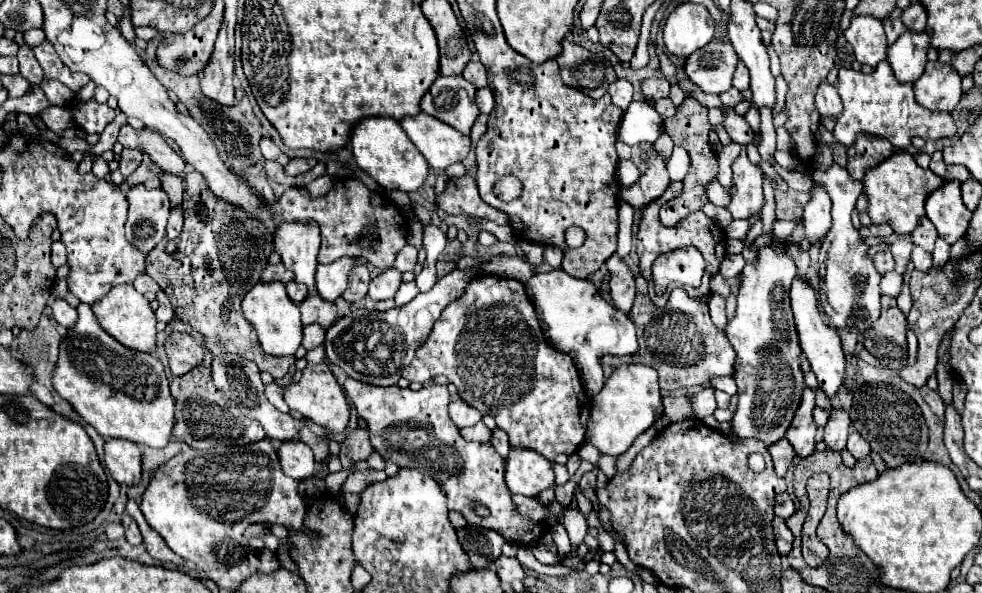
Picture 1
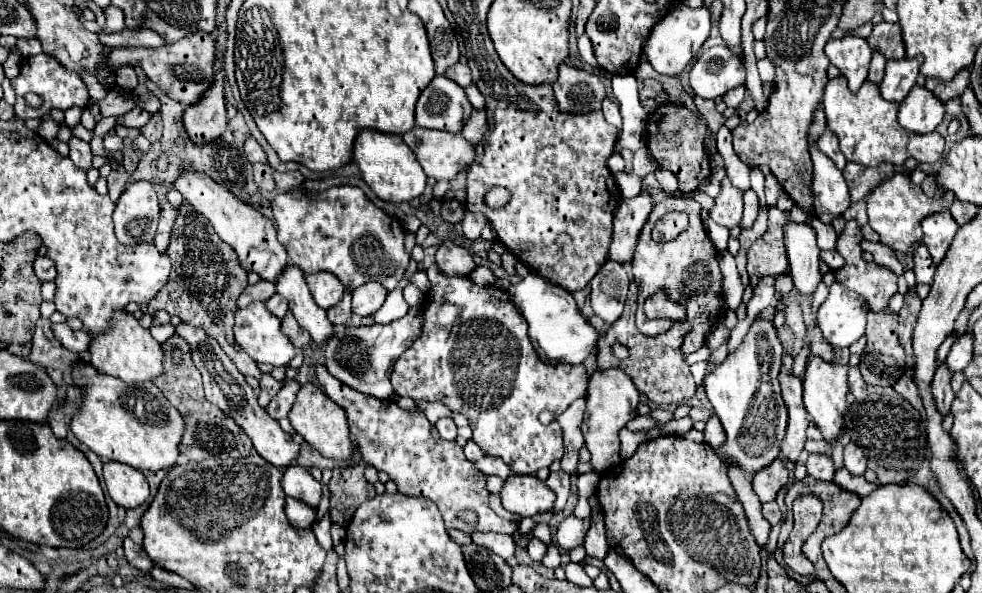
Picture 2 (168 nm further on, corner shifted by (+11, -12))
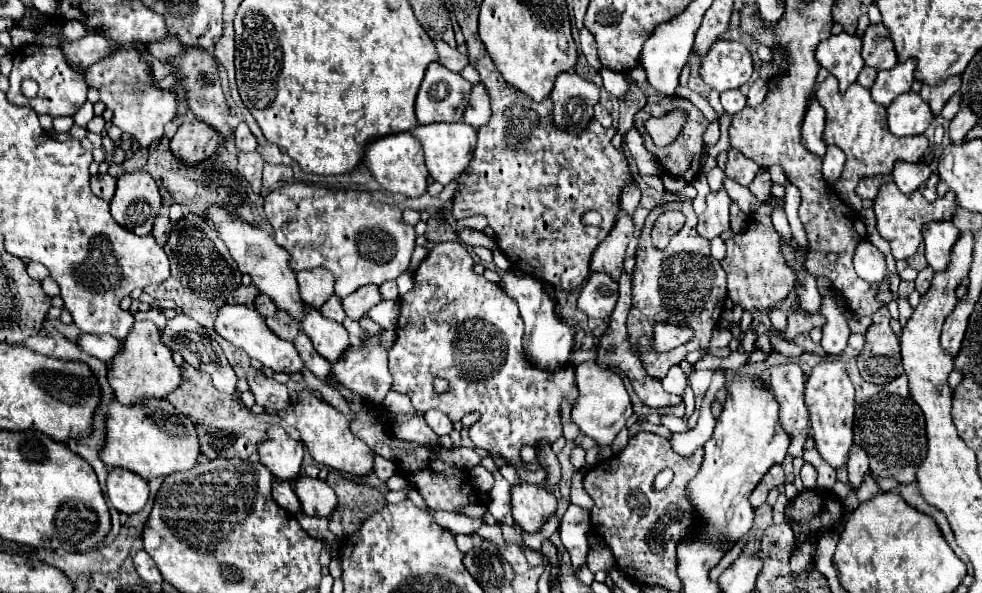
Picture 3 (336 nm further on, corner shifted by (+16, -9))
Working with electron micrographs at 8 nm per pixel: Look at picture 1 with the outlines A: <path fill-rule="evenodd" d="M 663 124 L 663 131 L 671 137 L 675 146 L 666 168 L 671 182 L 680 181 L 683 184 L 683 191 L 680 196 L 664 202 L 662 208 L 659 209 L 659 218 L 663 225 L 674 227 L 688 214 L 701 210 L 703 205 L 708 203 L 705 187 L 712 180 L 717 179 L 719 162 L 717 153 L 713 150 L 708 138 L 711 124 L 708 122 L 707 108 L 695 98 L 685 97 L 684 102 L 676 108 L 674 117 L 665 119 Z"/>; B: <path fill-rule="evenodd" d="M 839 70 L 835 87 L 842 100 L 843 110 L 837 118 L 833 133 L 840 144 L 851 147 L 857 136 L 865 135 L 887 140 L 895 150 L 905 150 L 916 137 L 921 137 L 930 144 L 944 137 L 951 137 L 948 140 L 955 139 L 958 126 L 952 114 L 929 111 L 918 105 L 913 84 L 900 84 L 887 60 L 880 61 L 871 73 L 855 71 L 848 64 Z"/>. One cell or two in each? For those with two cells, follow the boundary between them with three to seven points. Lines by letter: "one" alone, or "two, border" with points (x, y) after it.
A: two, border (675, 146), (681, 146), (687, 152), (690, 159), (690, 164), (683, 179), (680, 181)
B: one

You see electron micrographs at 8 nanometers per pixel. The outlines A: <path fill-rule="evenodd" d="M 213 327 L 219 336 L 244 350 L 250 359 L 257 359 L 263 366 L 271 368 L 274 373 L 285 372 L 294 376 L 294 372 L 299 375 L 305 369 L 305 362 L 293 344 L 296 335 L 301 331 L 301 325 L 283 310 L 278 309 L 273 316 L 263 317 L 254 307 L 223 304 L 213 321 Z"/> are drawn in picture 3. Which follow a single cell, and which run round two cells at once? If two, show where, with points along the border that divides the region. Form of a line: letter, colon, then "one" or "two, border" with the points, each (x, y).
A: two, border (265, 317), (265, 325), (273, 333), (292, 342)

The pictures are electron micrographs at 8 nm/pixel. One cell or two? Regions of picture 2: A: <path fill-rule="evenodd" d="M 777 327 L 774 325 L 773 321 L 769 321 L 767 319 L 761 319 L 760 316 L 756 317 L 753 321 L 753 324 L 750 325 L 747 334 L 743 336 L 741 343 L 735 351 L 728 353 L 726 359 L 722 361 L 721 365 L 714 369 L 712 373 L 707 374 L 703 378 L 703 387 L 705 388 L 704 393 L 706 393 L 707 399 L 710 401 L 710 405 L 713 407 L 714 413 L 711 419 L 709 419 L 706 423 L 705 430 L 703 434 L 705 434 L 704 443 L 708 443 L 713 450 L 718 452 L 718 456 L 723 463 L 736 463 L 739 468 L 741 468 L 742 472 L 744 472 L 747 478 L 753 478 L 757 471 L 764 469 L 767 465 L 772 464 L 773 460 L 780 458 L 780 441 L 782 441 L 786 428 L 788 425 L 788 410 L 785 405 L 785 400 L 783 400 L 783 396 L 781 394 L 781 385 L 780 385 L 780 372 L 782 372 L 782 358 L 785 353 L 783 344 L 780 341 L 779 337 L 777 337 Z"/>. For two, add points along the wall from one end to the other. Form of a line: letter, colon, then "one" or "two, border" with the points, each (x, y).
A: two, border (715, 414), (720, 420), (725, 434), (724, 443), (716, 450)

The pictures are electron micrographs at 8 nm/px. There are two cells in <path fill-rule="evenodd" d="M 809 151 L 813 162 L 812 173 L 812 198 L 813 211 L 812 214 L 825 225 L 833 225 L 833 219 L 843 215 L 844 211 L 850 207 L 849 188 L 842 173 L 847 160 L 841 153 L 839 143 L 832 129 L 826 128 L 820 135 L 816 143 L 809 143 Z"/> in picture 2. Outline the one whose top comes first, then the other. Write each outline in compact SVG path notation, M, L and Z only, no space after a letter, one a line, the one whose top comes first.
M826 128L819 139L817 139L816 144L818 149L820 149L822 153L825 153L837 168L840 170L844 169L847 160L843 153L841 153L837 137L832 129Z
M809 143L809 151L813 162L812 173L812 214L825 225L833 225L833 219L843 215L850 207L849 188L842 170L818 149L817 144Z

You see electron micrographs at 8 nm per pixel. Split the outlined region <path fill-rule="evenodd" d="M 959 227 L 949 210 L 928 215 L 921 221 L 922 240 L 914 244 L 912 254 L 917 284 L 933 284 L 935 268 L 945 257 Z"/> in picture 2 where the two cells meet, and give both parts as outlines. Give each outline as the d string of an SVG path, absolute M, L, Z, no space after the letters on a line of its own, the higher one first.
M949 210L928 215L921 221L922 240L934 265L945 257L959 227Z
M919 240L917 244L914 244L912 257L912 270L915 272L916 283L927 284L929 286L932 285L936 265L934 265L929 250L927 250L923 240Z

